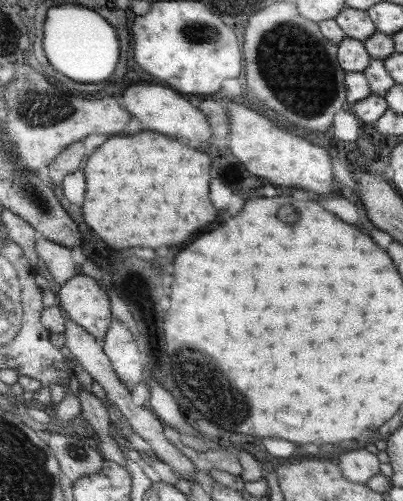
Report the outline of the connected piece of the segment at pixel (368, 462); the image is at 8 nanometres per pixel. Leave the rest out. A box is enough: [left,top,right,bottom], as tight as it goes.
[337,449,379,485]

